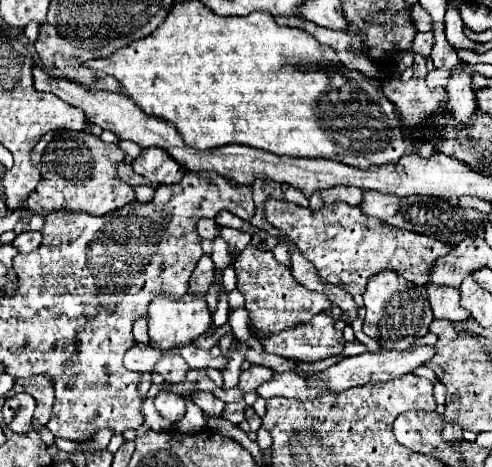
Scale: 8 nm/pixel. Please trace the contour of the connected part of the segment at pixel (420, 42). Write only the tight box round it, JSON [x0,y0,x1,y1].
[412,33,434,57]

